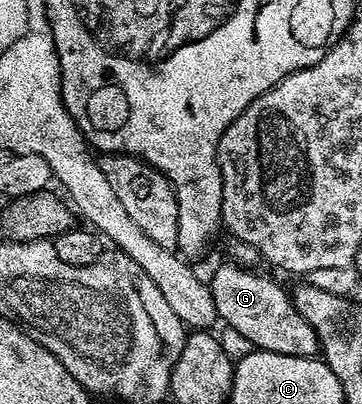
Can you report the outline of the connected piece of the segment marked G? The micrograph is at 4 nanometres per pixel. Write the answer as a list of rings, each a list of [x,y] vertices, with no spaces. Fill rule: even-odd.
[[[227,260],[210,277],[216,317],[225,322],[236,334],[241,334],[257,350],[278,352],[282,356],[298,356],[314,358],[320,354],[320,341],[306,324],[306,320],[296,311],[292,303],[292,295],[283,290],[276,282],[271,282],[264,274],[255,274],[252,268],[236,265],[235,261]]]

